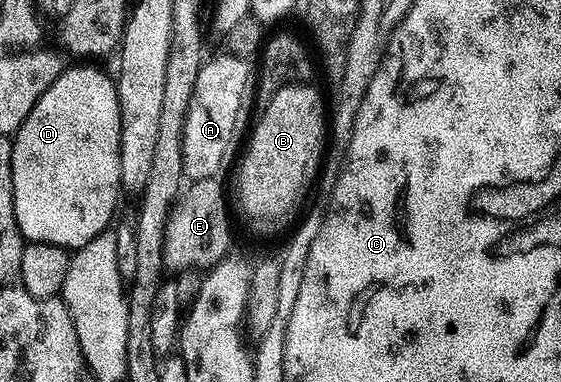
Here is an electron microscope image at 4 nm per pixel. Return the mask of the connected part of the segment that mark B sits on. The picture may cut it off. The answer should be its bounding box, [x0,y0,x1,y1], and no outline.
[233,84,325,234]

